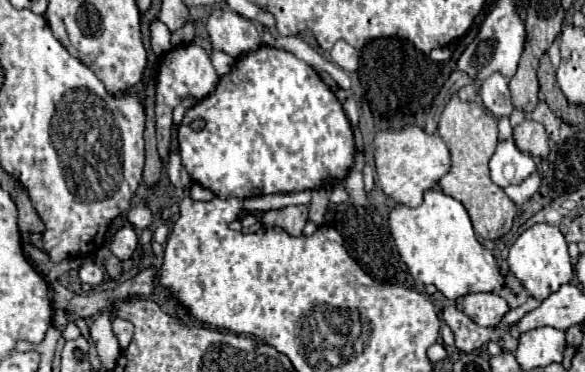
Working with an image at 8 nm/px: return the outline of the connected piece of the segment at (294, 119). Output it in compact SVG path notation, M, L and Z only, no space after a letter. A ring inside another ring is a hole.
M259 45L241 55L233 69L219 77L215 91L187 109L183 125L179 127L179 147L181 161L191 179L223 199L247 199L331 187L331 179L345 179L349 175L357 153L351 123L331 87L309 63L297 59L289 51L269 45ZM193 119L205 119L207 125L201 133L189 127Z

